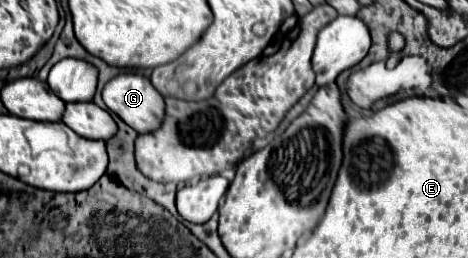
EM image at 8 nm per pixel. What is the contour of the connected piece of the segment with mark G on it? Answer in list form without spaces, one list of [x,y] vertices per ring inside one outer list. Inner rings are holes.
[[[123,73],[111,79],[103,89],[103,101],[109,107],[109,111],[117,113],[129,127],[133,127],[137,133],[151,133],[153,129],[159,129],[165,119],[165,99],[163,95],[151,85],[151,81],[137,73]]]

